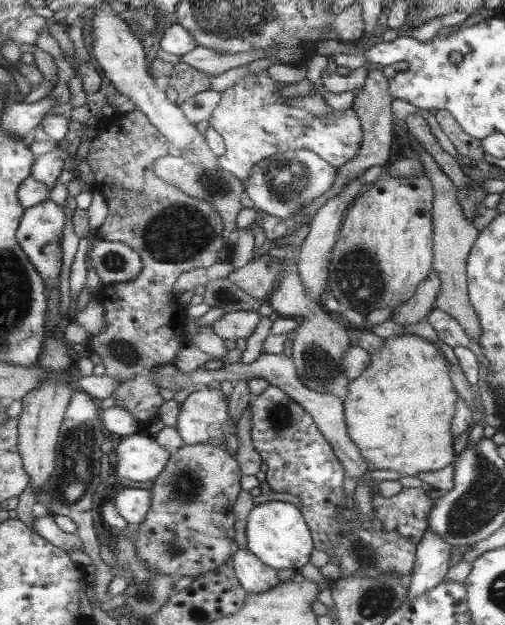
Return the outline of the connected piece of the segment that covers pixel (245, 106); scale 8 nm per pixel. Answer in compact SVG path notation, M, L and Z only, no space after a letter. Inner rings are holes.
M266 70L256 75L244 75L232 87L219 92L217 106L207 117L207 122L220 134L225 145L224 155L217 156L217 165L239 179L243 191L251 167L265 157L281 151L308 149L318 154L328 165L342 167L356 155L363 139L362 123L351 107L317 116L289 106L289 99L278 95L278 89L282 86L282 83L276 83L268 77Z

